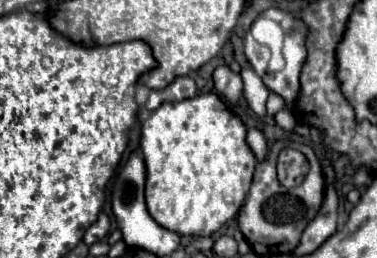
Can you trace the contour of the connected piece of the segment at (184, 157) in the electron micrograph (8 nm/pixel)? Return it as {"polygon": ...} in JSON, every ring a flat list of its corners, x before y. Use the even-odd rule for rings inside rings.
{"polygon":[[202,93,196,95,192,99,184,99,178,103,164,103,160,105,160,109,152,111,152,115,142,123,142,157,146,163,146,205,150,215,154,217,154,221,170,231,176,231,180,235,200,235,200,237,210,237,212,233,216,233,224,223,228,223,230,219,234,219,240,211,240,205,244,203,244,197,252,185,252,177,254,177,254,169,256,169,256,157,252,153,252,149,246,143,246,125,244,121,230,111,230,107,226,105,226,101,218,95,218,93]]}

